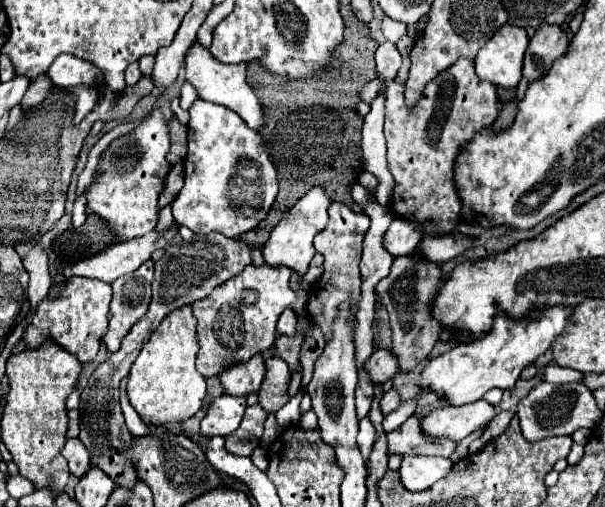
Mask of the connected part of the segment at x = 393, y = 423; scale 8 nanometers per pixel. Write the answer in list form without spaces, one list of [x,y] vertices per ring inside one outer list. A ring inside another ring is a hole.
[[[411,399],[411,401],[407,401],[407,403],[403,403],[403,405],[399,405],[393,413],[389,413],[389,415],[385,415],[385,419],[383,419],[383,429],[385,429],[385,433],[389,433],[389,431],[393,431],[393,429],[397,429],[411,413],[415,411],[415,401]]]

